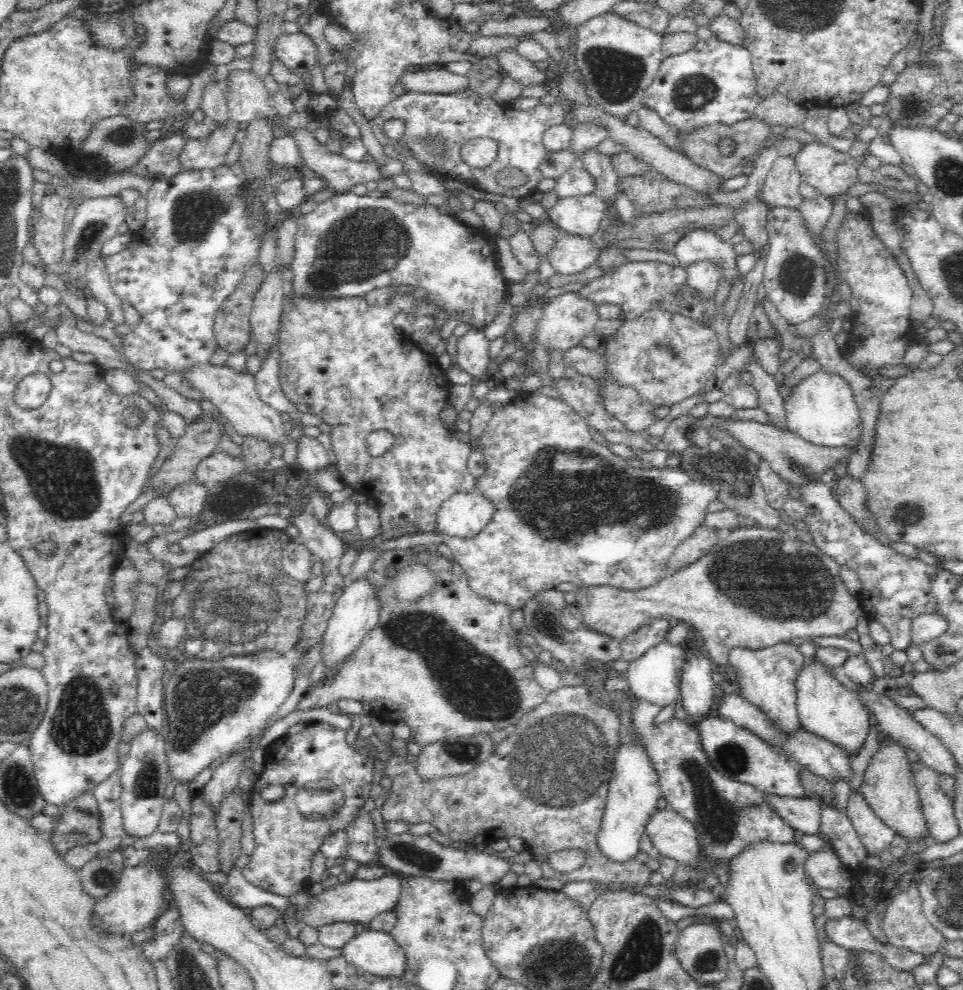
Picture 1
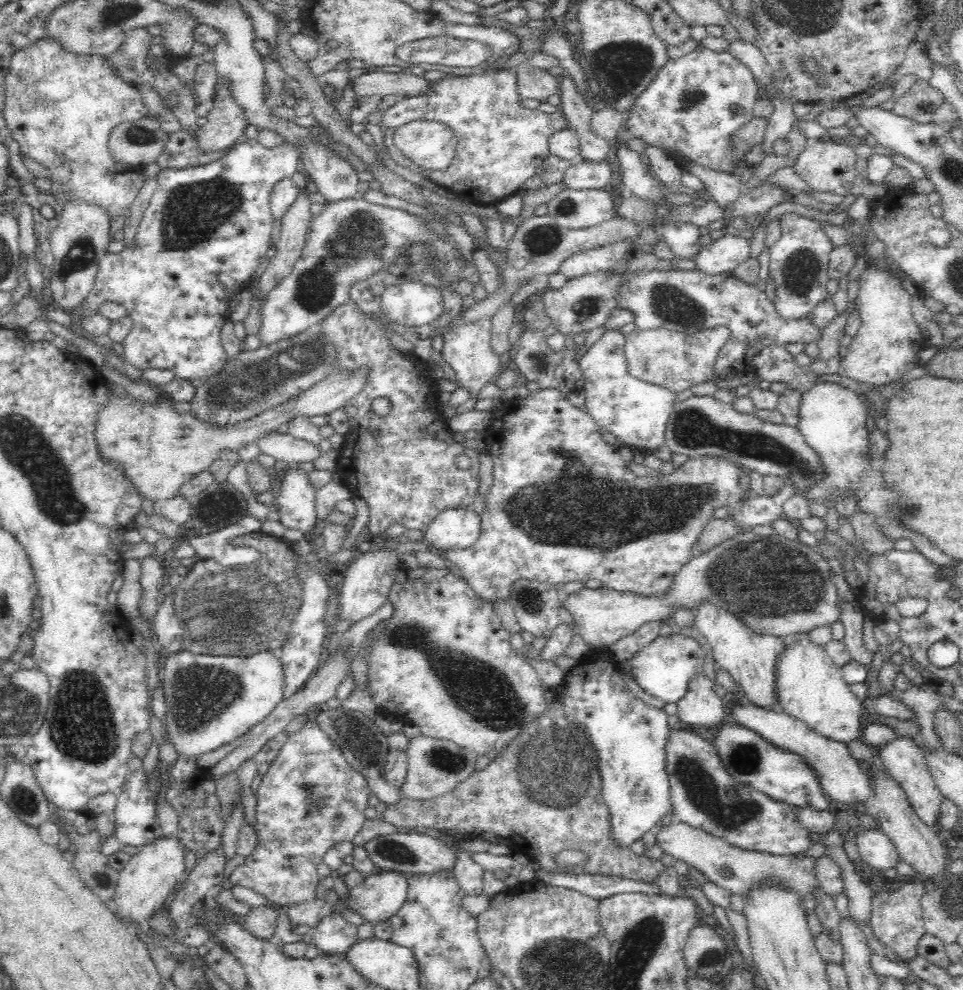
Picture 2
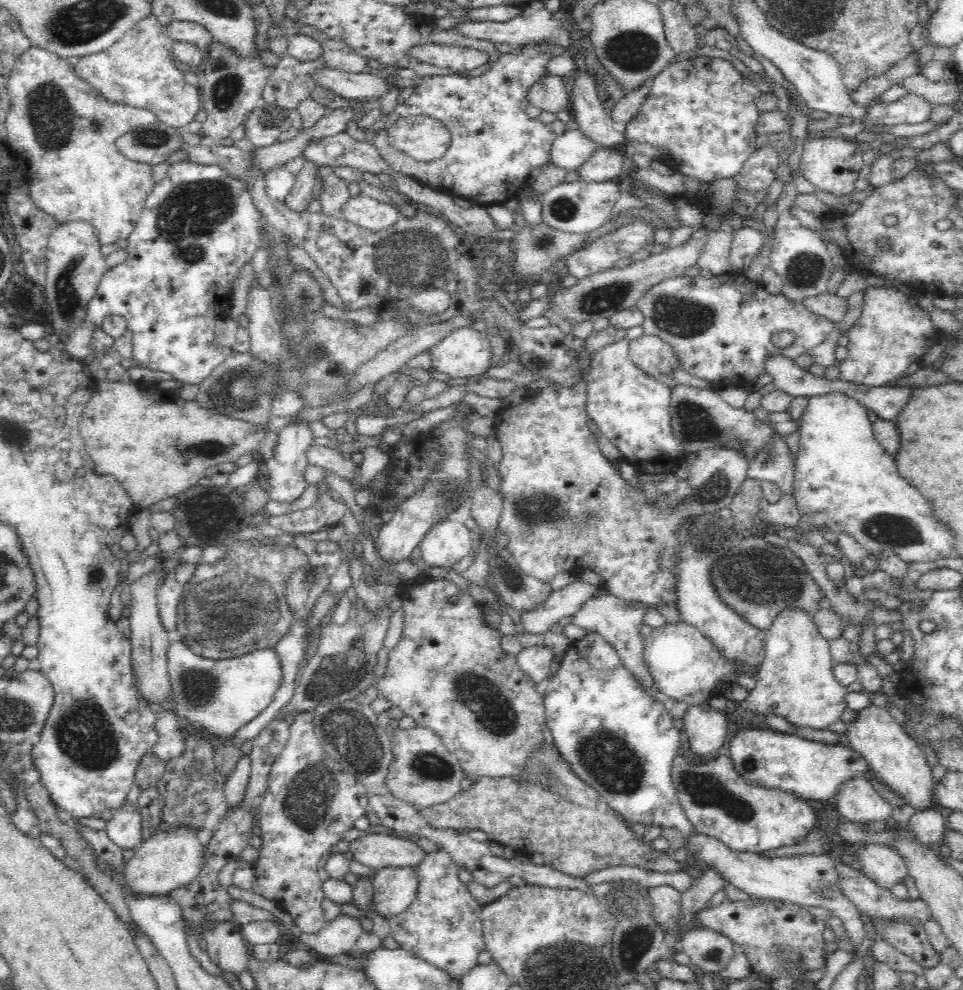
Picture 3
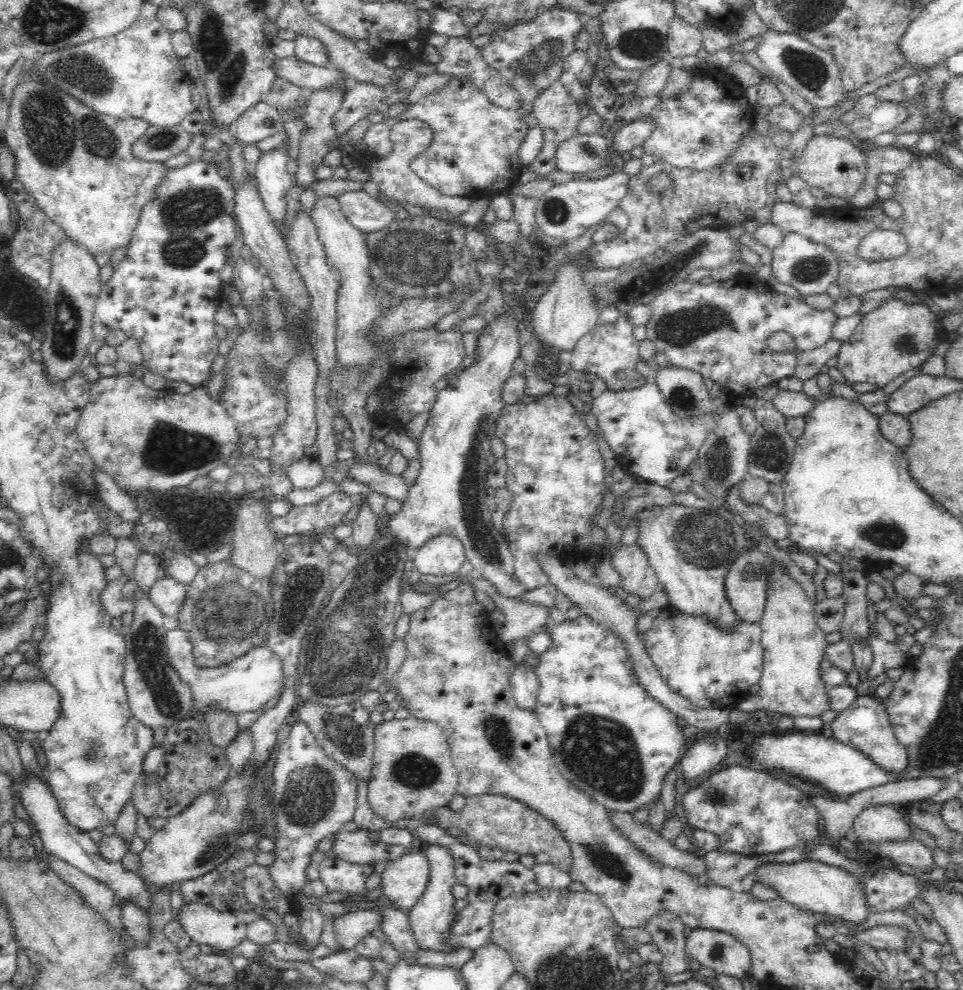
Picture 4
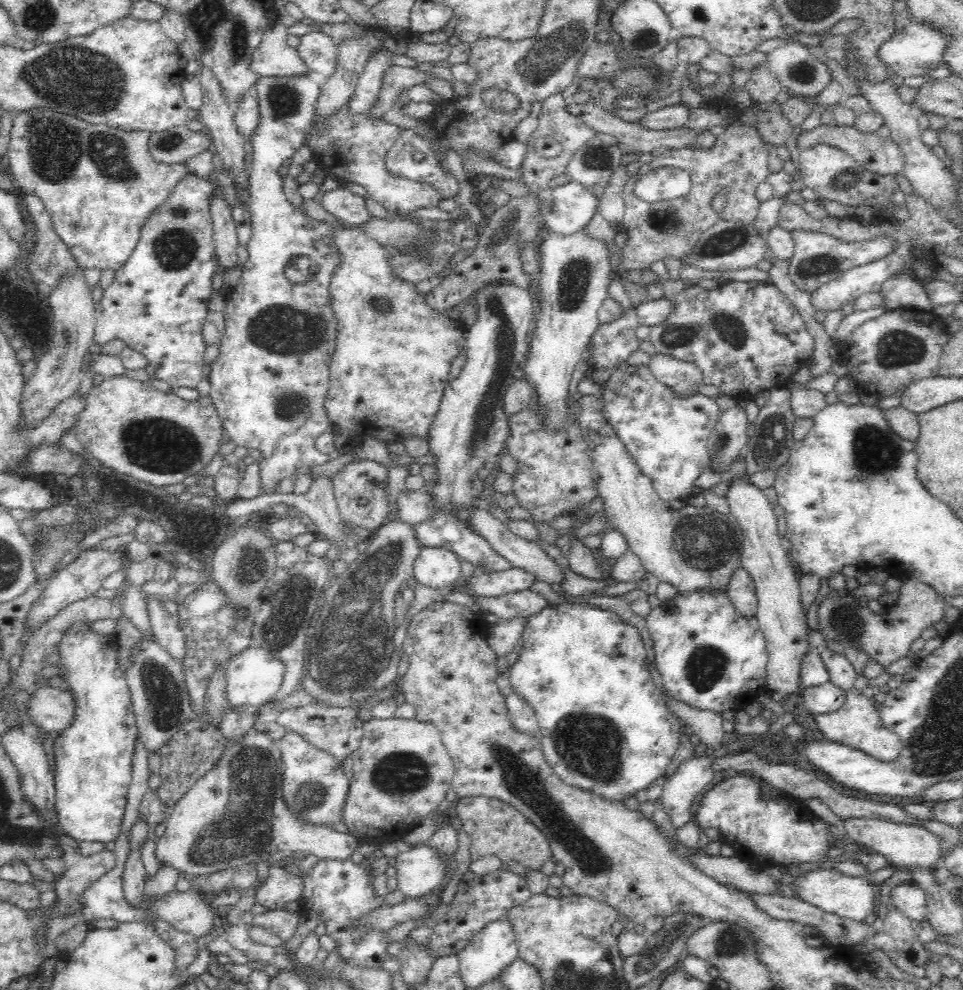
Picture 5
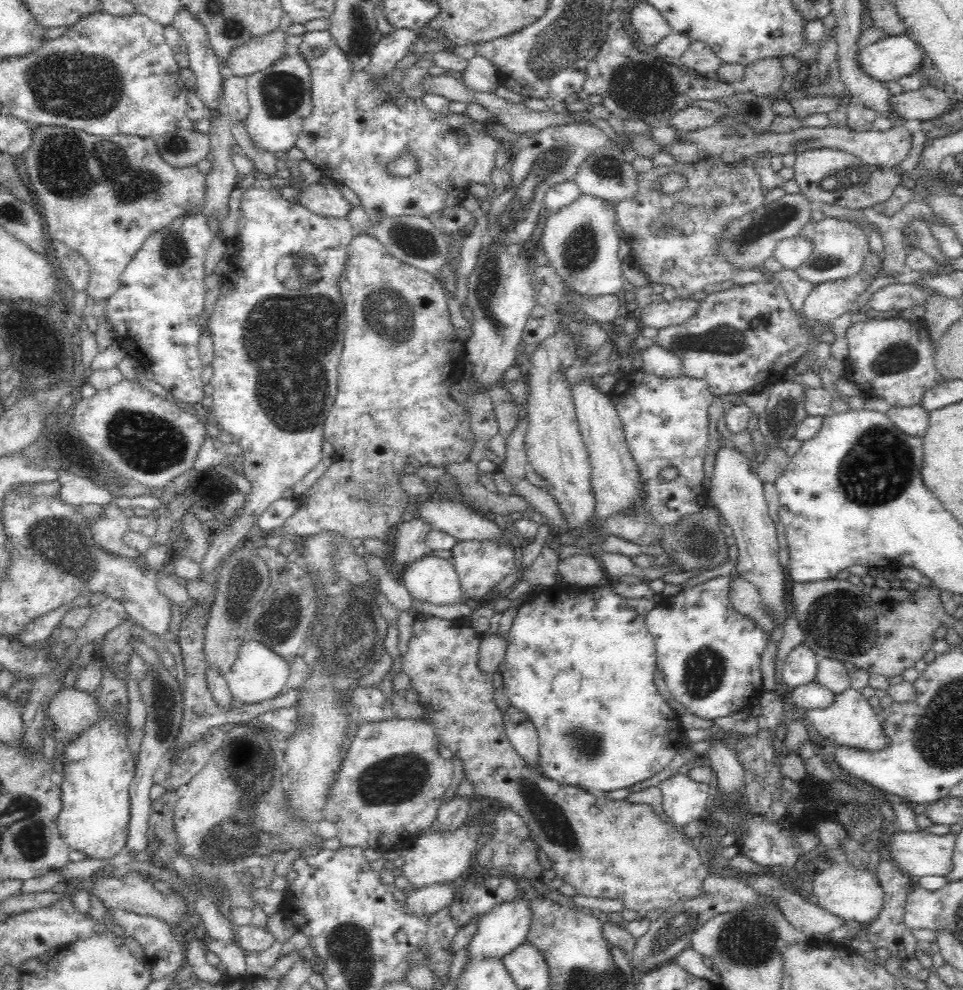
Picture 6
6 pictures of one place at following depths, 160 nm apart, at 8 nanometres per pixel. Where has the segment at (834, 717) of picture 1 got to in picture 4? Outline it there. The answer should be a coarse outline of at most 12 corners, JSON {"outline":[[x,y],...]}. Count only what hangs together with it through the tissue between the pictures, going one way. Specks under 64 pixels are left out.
{"outline":[[777,566],[759,624],[761,689],[736,709],[828,710],[825,632]]}

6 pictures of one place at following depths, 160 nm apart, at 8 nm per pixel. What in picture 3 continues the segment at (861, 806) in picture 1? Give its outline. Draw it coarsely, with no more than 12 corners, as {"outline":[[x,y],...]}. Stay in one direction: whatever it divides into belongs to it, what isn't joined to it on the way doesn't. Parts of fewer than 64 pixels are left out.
{"outline":[[894,847],[856,852],[860,871],[880,889],[904,884],[909,870]]}

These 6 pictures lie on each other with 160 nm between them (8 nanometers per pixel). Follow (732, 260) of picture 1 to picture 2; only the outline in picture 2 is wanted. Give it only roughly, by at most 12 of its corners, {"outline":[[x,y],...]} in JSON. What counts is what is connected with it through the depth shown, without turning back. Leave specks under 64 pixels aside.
{"outline":[[664,224],[662,236],[676,258],[704,248],[702,229]]}

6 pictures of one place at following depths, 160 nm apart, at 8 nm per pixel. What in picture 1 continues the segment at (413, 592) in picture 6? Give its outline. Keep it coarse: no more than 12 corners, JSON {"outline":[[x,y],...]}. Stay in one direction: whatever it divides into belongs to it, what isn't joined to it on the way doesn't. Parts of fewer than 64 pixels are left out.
{"outline":[[478,490],[442,504],[436,532],[474,538],[497,506]]}

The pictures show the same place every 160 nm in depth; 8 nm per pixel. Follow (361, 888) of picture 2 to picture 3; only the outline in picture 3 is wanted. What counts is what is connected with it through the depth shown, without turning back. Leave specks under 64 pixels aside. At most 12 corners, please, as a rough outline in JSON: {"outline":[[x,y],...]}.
{"outline":[[414,866],[377,869],[373,908],[385,919],[417,893]]}

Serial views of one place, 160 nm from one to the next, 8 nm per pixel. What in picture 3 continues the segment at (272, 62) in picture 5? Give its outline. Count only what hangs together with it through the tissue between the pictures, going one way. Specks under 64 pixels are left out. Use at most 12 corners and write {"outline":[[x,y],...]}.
{"outline":[[326,66],[311,73],[319,88],[360,102],[390,88],[380,75]]}

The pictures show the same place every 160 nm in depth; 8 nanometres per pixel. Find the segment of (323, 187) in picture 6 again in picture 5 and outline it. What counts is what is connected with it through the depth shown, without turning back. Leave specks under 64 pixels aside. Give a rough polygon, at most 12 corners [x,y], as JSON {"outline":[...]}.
{"outline":[[332,183],[318,203],[345,224],[373,218],[364,199]]}

